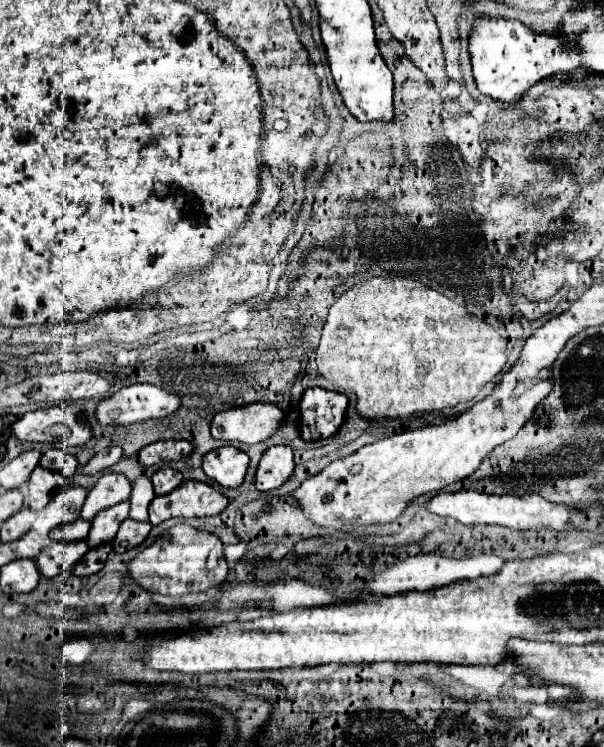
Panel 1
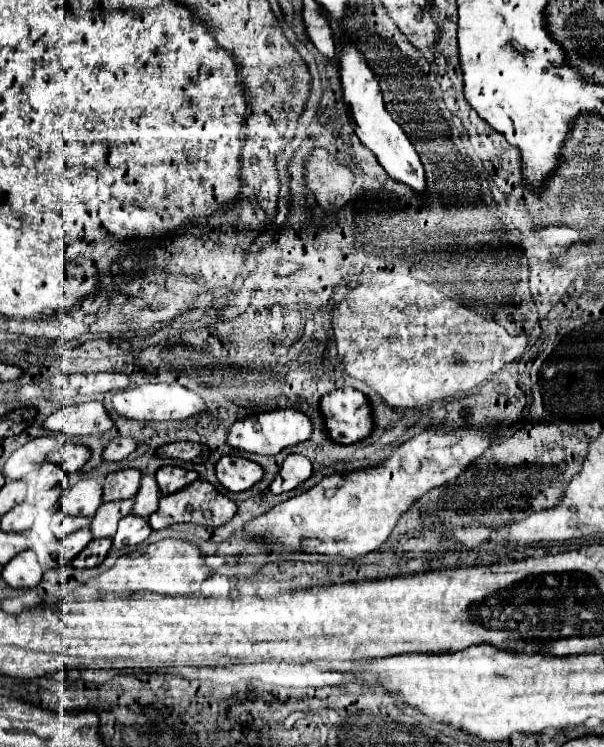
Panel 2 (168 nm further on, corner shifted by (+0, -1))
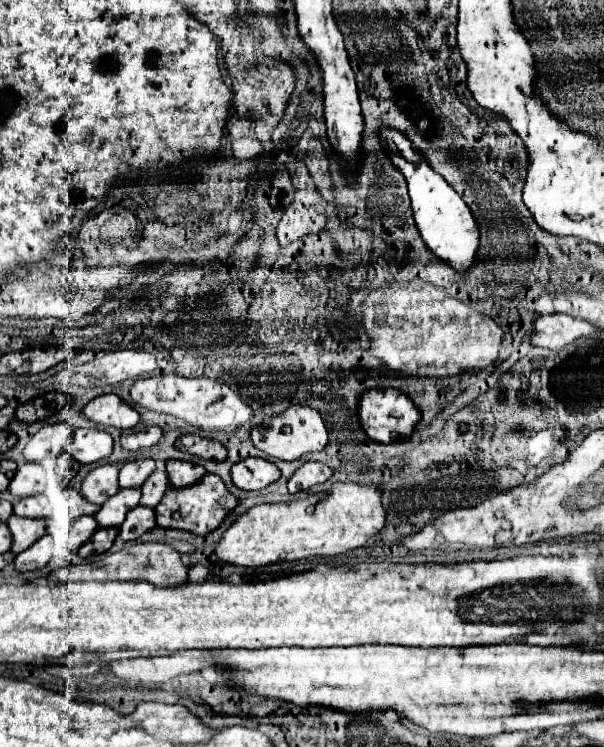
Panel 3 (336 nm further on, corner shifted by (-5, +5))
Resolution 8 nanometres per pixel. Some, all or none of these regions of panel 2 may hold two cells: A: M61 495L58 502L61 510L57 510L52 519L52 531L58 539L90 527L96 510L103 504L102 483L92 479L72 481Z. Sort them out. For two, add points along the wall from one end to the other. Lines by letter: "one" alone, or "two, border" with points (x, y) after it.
A: two, border (60, 510), (68, 515), (85, 515), (91, 518)

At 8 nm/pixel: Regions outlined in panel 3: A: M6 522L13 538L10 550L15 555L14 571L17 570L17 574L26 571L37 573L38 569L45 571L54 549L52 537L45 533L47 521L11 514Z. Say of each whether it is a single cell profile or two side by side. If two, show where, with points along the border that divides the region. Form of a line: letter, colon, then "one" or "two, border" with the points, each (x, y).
A: two, border (45, 533), (30, 545), (15, 556)

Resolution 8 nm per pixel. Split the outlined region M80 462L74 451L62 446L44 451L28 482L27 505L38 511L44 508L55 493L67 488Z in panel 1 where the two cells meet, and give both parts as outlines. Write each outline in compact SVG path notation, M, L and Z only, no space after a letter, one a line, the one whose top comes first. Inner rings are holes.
M56 445L42 453L39 466L50 471L61 472L61 475L70 480L80 462L80 458L75 455L74 451L63 449L62 446Z
M36 466L28 482L27 505L33 510L40 511L53 500L55 493L67 488L69 482L70 480L61 475L61 472Z

